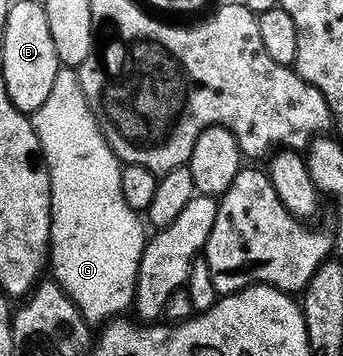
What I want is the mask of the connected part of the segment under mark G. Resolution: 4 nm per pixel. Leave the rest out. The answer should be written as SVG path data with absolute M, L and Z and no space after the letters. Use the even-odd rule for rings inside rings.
M60 68L49 99L45 99L43 106L33 115L33 124L40 154L51 177L50 272L51 269L55 272L55 284L67 293L88 325L103 327L122 318L126 314L123 312L132 308L139 264L149 237L143 234L145 225L140 214L129 208L121 195L123 165L103 136L96 114L91 114L91 105L79 86L79 75L74 69Z

